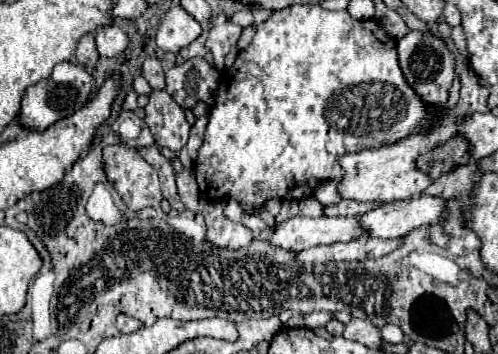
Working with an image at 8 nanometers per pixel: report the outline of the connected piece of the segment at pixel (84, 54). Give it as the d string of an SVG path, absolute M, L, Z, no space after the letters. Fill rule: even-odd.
M86 34L86 36L80 38L78 48L76 48L76 60L80 64L84 64L86 68L96 66L98 50L96 50L96 42L94 42L94 34Z

